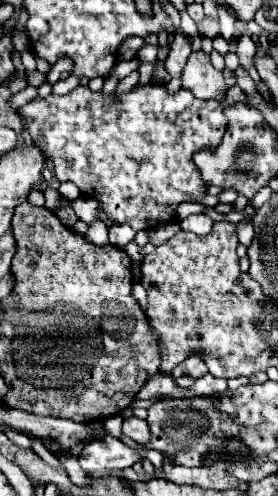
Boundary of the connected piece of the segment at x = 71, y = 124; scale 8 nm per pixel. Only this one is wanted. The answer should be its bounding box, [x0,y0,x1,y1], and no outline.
[17,83,247,231]

